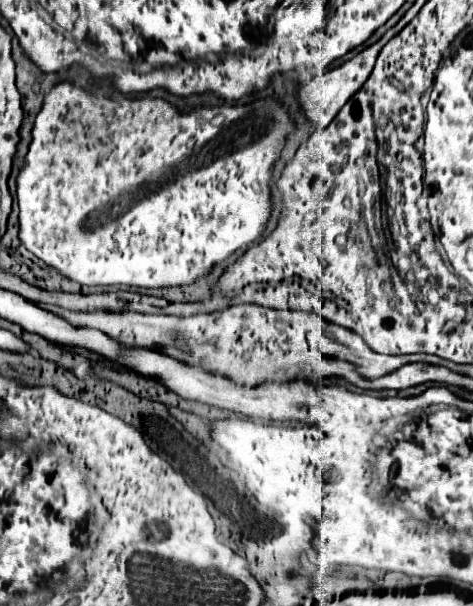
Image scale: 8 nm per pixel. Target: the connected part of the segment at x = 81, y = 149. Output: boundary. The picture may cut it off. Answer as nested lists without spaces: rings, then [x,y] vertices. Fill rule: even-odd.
[[[71,82],[57,84],[47,96],[41,112],[35,118],[33,126],[33,142],[29,146],[29,152],[25,156],[25,168],[19,172],[17,178],[17,199],[19,205],[19,240],[25,244],[29,252],[33,252],[37,258],[41,258],[51,268],[59,270],[63,276],[85,284],[85,286],[139,286],[139,288],[163,288],[163,286],[183,286],[195,282],[195,278],[207,274],[215,264],[225,262],[235,250],[247,248],[249,244],[257,242],[263,234],[265,222],[271,212],[271,200],[269,200],[269,188],[267,180],[271,178],[271,166],[277,160],[279,150],[285,144],[285,136],[293,132],[293,124],[289,116],[285,114],[285,108],[275,100],[257,100],[249,106],[215,106],[207,108],[213,112],[197,110],[193,114],[177,114],[169,104],[155,98],[139,98],[129,100],[123,96],[117,98],[103,98],[95,92],[83,92]],[[219,116],[225,118],[225,122],[219,126]],[[209,144],[217,144],[221,150],[211,152]]]

